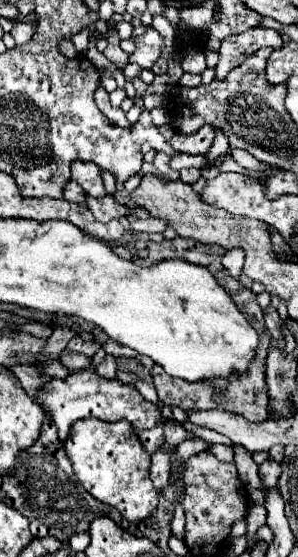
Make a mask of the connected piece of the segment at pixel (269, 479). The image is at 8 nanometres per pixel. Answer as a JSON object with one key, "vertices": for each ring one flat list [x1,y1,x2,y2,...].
{"vertices":[[267,459,259,465,259,477,261,477,261,483,269,489,269,487,275,487,277,481,279,481,279,475,281,475,281,465,273,459]]}

